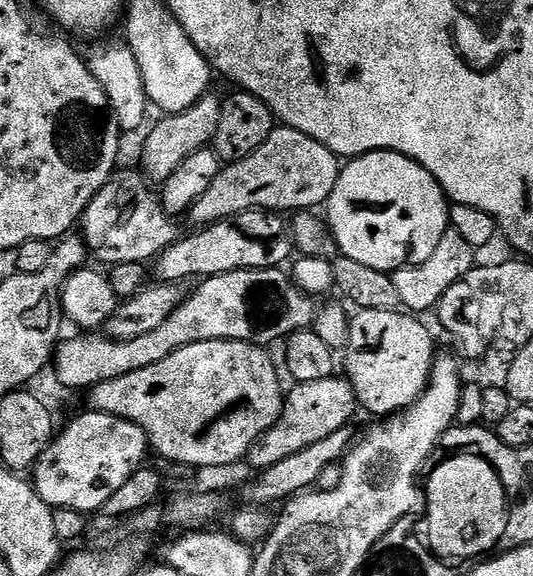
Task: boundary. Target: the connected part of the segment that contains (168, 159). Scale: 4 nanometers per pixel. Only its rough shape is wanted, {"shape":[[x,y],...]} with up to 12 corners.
{"shape":[[205,96],[159,117],[142,146],[141,173],[168,180],[213,143],[222,103]]}

